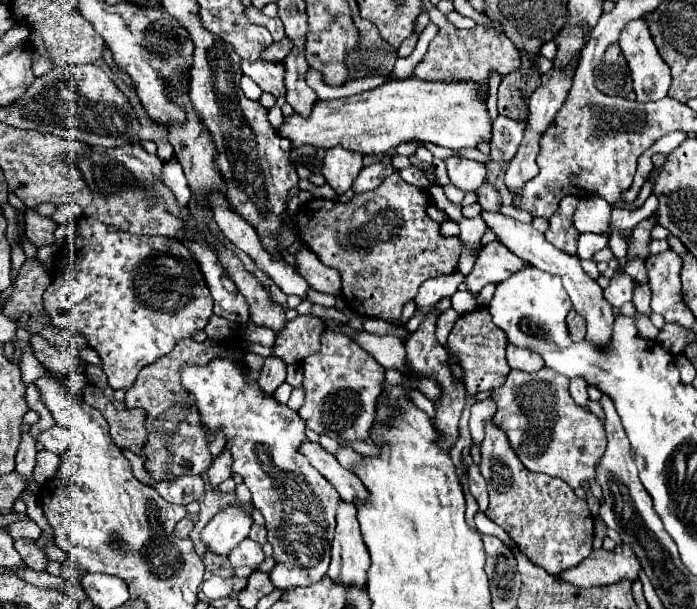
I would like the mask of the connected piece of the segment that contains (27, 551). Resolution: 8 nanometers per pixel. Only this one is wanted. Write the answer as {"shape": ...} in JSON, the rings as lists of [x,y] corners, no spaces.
{"shape":[[[18,538],[14,540],[14,548],[16,552],[22,556],[22,560],[26,562],[28,568],[32,570],[46,570],[46,564],[48,564],[48,558],[46,554],[36,546],[34,540],[28,540],[28,538]]]}

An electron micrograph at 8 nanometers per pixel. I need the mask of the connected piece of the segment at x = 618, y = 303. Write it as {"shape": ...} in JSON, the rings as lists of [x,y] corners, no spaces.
{"shape":[[[612,274],[608,286],[604,288],[604,297],[612,308],[620,308],[624,302],[632,300],[634,280],[626,274]]]}

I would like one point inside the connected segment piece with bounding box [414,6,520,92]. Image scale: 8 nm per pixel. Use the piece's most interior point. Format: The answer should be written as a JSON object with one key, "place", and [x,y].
{"place":[456,55]}

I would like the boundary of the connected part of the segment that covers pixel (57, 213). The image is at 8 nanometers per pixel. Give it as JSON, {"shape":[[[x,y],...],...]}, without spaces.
{"shape":[[[66,204],[66,206],[58,206],[52,214],[52,220],[56,224],[76,224],[82,218],[82,210],[74,204]]]}

